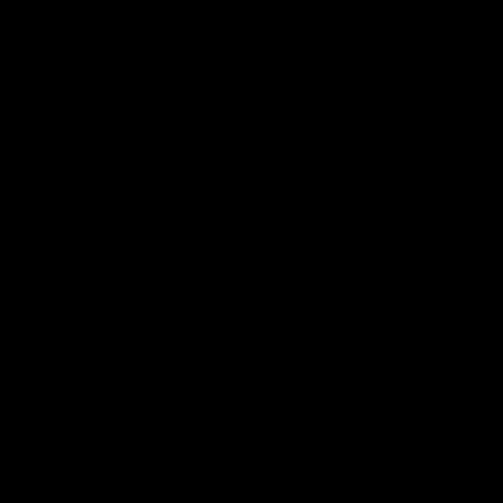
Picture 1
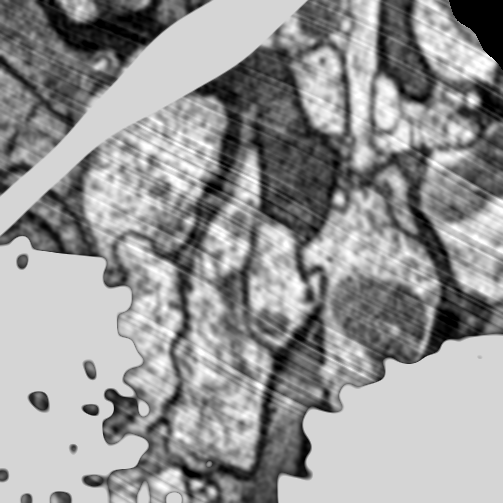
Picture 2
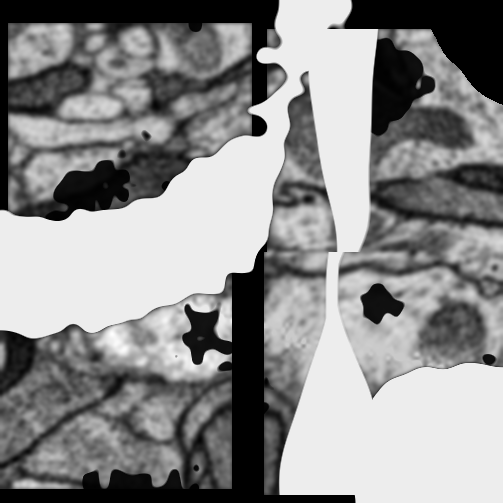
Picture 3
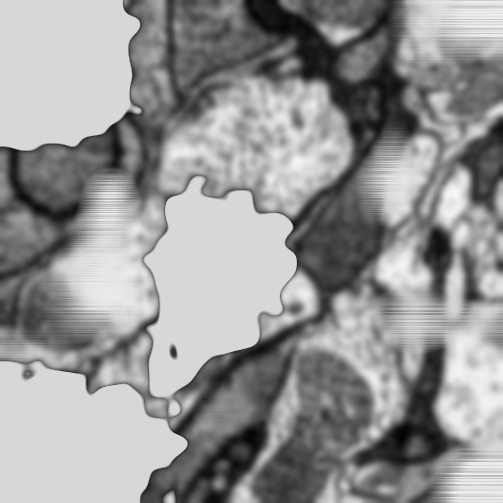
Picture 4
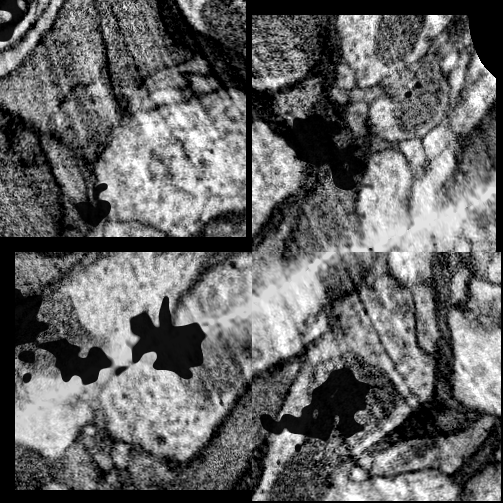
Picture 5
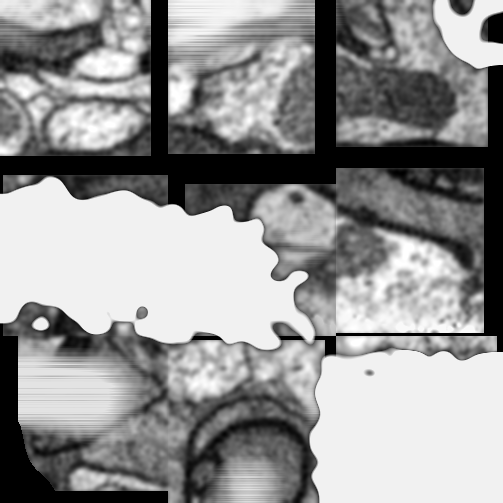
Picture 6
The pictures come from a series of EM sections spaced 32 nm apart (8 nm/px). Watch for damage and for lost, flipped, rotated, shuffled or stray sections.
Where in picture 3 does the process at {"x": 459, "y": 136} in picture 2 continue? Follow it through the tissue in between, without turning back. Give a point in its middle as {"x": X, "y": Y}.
{"x": 137, "y": 42}

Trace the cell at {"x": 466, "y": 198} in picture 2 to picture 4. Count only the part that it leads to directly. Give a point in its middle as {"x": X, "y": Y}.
{"x": 502, "y": 381}

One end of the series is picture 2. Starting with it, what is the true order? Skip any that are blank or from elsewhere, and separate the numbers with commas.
2, 3, 5, 6, 4

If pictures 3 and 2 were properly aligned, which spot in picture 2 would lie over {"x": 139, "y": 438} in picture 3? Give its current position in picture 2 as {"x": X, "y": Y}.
{"x": 10, "y": 134}

